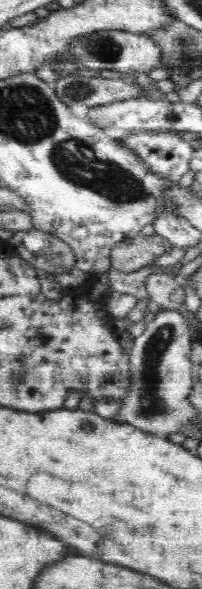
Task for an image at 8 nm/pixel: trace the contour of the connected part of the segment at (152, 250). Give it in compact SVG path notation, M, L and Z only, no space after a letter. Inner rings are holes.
M140 233L135 238L117 243L112 248L110 264L125 274L135 272L172 248L173 243L163 235L146 237Z

